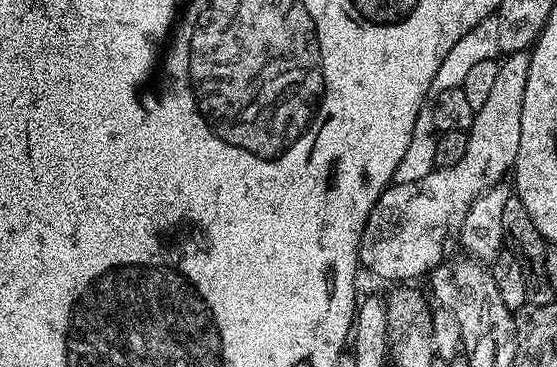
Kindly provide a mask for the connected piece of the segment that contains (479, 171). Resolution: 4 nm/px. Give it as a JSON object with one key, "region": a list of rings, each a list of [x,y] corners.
{"region":[[[525,50],[501,59],[496,81],[484,108],[474,115],[468,131],[468,149],[452,168],[435,169],[412,184],[394,182],[376,200],[360,236],[361,269],[390,284],[406,284],[409,278],[429,275],[447,257],[446,241],[462,228],[468,208],[485,190],[499,185],[511,173],[520,152],[520,112],[524,108],[524,84],[528,84],[529,53]]]}

